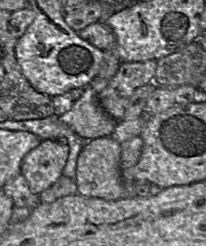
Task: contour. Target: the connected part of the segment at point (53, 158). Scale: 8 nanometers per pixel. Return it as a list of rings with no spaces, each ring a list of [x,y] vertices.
[[[44,140],[22,160],[21,174],[30,190],[39,195],[62,177],[69,147],[57,141]]]

